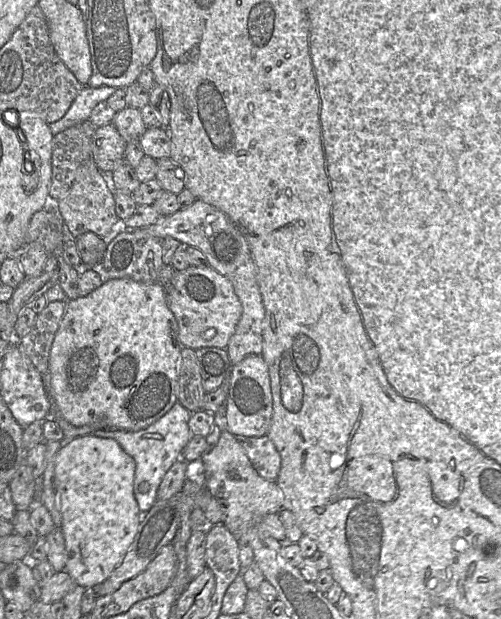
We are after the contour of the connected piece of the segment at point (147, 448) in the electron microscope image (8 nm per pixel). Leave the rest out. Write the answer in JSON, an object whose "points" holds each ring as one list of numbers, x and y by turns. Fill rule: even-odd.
{"points":[[177,401,164,416,145,429,139,431,100,429,90,434,95,437,114,439,134,459,136,470,133,490,142,514,148,512,157,501,157,491,165,474,176,461,181,459,185,446,193,436,189,429,191,415,192,413],[143,481,150,484,147,493,139,491,139,485]]}

